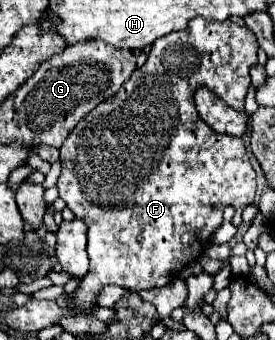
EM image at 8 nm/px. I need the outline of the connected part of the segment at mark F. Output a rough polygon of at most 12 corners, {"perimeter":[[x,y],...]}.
{"perimeter":[[191,21],[61,147],[59,197],[105,285],[169,285],[253,203],[257,39]]}

